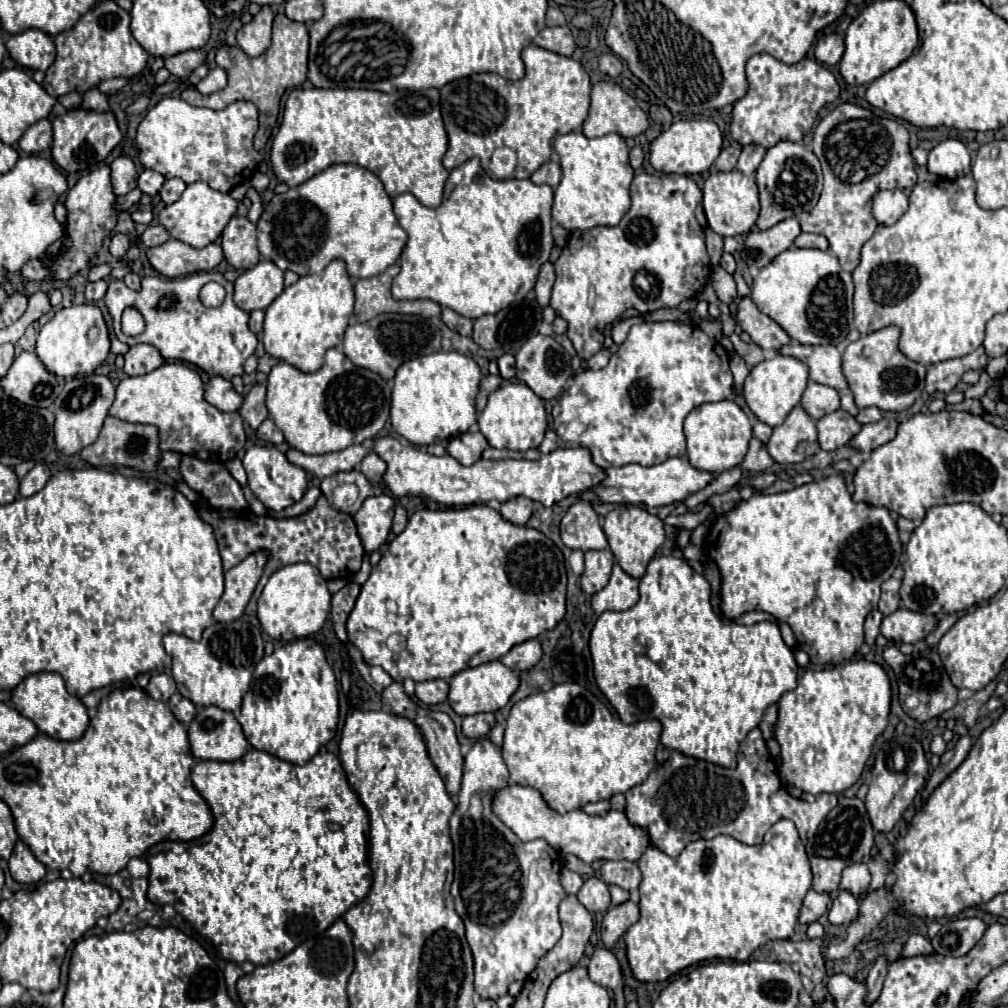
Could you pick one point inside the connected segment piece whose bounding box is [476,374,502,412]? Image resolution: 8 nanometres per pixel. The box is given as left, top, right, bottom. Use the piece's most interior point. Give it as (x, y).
(488, 384)

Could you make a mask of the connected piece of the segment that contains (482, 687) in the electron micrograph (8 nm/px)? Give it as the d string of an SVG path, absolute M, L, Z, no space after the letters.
M486 662L476 668L460 670L456 676L448 680L448 704L452 710L460 716L472 716L478 712L496 712L498 708L504 708L510 700L510 696L518 688L518 676L510 668L506 668L502 662Z

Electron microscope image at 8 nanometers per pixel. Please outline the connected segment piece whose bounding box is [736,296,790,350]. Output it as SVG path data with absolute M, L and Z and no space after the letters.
M746 296L738 302L736 320L744 332L750 334L752 342L756 342L764 350L778 350L780 346L788 344L788 334L766 314L762 314L756 304Z

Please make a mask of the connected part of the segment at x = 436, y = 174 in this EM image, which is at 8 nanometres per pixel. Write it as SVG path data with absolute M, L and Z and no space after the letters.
M296 88L288 94L280 130L272 140L270 164L276 178L288 186L298 186L332 164L358 164L382 180L390 198L410 192L424 206L436 208L442 202L442 190L448 178L448 170L442 166L446 148L448 136L440 116L440 94L436 88L420 92L396 90L392 94L350 88Z

